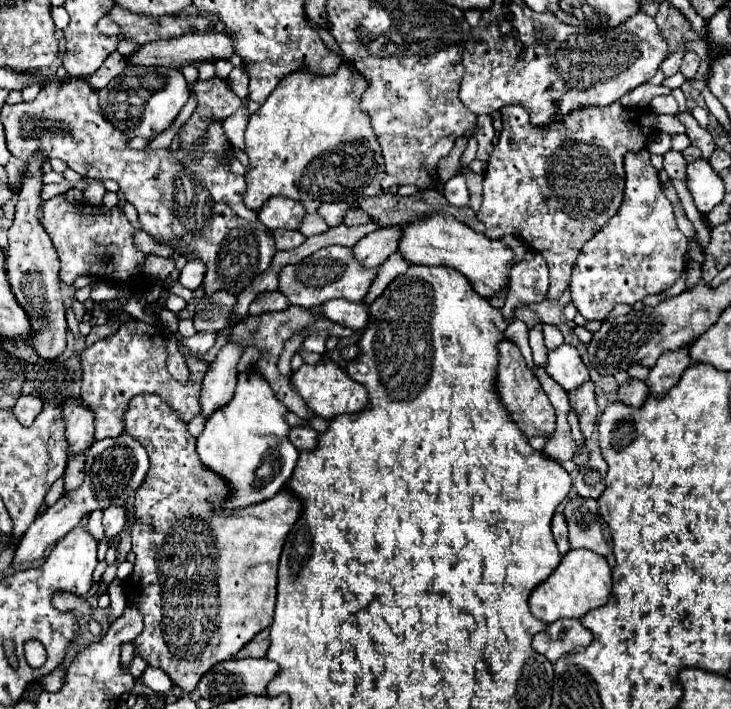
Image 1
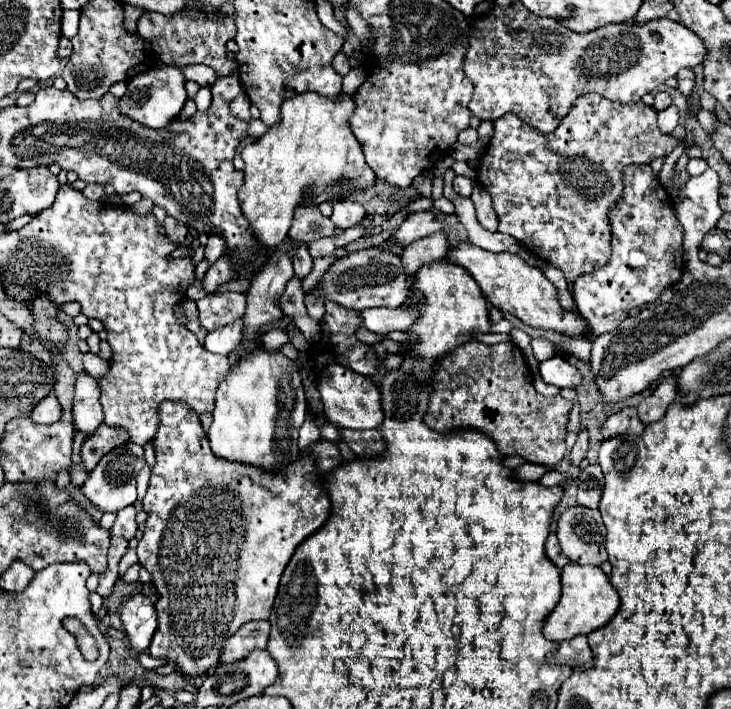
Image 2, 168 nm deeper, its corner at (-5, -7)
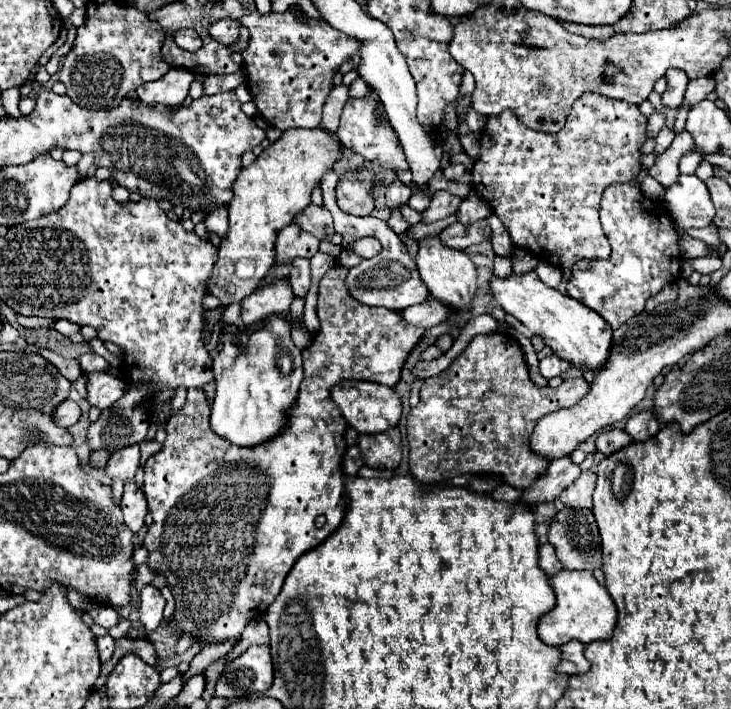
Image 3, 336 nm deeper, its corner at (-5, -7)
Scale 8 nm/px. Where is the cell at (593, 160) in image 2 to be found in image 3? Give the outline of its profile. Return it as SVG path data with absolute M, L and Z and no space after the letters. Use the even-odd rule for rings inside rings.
M584 93L574 103L564 129L554 135L526 129L508 109L498 117L488 117L480 133L480 157L472 167L472 189L490 203L516 247L560 267L564 277L570 279L570 269L576 261L610 257L608 237L600 225L602 193L606 187L632 181L640 173L640 147L644 141L646 117L640 109L598 93Z

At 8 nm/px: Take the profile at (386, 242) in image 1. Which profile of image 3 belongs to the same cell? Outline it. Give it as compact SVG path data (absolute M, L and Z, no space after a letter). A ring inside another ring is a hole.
M438 191L434 193L434 199L430 203L430 207L422 213L424 217L424 223L432 223L432 221L438 221L438 219L444 219L452 213L456 213L456 209L460 207L462 199L458 195L452 195L448 191Z

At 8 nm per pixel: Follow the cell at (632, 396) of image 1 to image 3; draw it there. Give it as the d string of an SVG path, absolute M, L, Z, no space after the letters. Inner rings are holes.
M624 429L604 431L604 433L600 433L600 435L596 437L596 449L598 449L600 453L604 453L606 457L608 457L610 453L616 453L618 449L630 445L630 443L632 443L632 439L630 439L628 433L624 433Z

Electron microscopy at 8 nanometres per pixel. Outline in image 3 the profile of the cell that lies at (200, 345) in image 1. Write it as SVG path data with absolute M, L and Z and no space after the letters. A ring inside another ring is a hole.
M286 277L272 281L272 283L266 283L242 301L240 311L242 311L244 325L258 323L268 315L288 313L292 301L294 301L294 293L292 293L290 281Z

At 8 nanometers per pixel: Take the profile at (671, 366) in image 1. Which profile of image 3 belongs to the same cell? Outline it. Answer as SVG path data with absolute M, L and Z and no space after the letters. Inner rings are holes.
M640 411L640 413L634 413L628 417L624 431L630 433L634 443L642 443L660 431L660 423L656 421L652 411Z

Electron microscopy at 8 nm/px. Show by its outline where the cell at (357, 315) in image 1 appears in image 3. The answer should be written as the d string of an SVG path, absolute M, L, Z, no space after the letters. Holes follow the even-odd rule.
M430 299L426 303L404 309L402 317L404 317L404 321L408 321L408 323L412 323L416 327L430 329L430 327L434 327L438 323L444 323L450 317L450 309L446 309L446 305L440 305L440 301Z

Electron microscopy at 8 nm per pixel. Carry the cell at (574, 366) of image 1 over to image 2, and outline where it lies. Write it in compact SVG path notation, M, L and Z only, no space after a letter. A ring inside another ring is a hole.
M554 355L552 359L540 363L540 377L546 383L556 385L560 389L564 389L564 387L576 389L582 381L582 373L560 355Z

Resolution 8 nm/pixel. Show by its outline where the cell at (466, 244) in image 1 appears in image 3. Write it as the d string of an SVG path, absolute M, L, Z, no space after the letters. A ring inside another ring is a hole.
M534 271L526 275L510 275L508 279L496 279L490 281L492 293L496 301L502 305L502 309L522 321L532 333L540 335L544 343L564 361L570 363L574 369L592 369L594 373L602 369L610 357L610 345L612 345L612 329L606 325L606 321L596 315L592 309L586 309L582 303L574 301L568 295L558 293L558 289L552 289L544 285Z

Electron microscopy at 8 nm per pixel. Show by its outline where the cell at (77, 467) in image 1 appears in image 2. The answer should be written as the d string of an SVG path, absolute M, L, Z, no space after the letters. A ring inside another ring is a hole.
M100 425L100 429L96 433L92 433L80 451L80 465L86 471L92 471L98 461L114 447L120 447L128 441L128 433L124 429L114 429L114 427L106 427Z

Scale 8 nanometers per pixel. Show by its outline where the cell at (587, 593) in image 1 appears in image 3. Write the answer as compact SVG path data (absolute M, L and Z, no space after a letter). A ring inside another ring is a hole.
M562 569L550 579L550 585L556 593L556 605L548 611L548 615L542 615L538 623L538 637L546 645L560 647L572 639L578 639L580 643L588 645L592 641L604 641L612 637L616 625L616 605L606 587L600 585L590 571Z

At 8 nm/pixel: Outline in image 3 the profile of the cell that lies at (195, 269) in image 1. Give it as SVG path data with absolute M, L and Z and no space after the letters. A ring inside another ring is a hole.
M226 205L214 209L214 211L204 219L204 223L206 223L206 229L208 229L208 231L214 231L214 233L218 233L220 237L224 237L226 231L228 231L228 213L226 213Z

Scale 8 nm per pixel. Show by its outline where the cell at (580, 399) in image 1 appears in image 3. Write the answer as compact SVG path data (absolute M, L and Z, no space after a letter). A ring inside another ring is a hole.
M570 457L552 461L546 471L548 473L538 477L538 481L522 493L520 503L526 503L530 507L536 507L538 503L552 503L560 495L560 491L582 473L580 467L570 461Z

